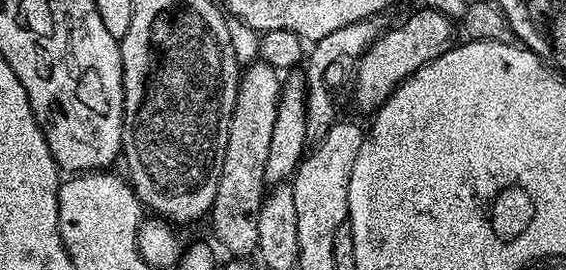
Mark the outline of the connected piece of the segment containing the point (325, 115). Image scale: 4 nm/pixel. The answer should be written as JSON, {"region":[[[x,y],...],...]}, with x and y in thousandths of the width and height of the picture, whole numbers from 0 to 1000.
{"region":[[[640,70],[624,93],[610,93],[610,107],[595,107],[595,122],[581,122],[581,137],[555,148],[551,181],[539,219],[537,296],[541,304],[541,493],[546,507],[571,511],[595,448],[595,389],[592,344],[599,322],[618,296],[629,237],[641,193],[670,141],[673,100],[663,70]]]}

